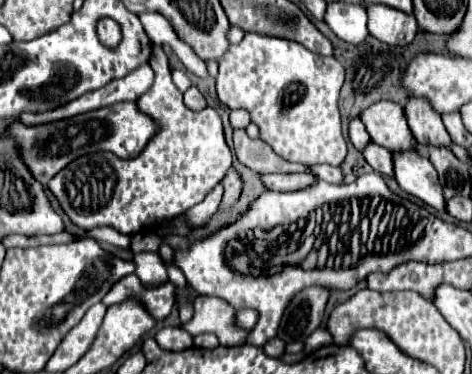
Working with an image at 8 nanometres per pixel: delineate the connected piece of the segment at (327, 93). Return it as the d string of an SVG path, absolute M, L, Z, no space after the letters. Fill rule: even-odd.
M245 32L243 40L235 46L229 46L223 58L219 60L217 74L217 94L219 100L233 108L245 108L251 114L251 120L259 126L259 136L265 140L279 156L289 162L299 164L331 164L339 166L347 154L347 144L341 134L341 120L337 98L343 84L345 72L343 66L333 56L319 56L307 50L303 44L283 40L277 36Z

